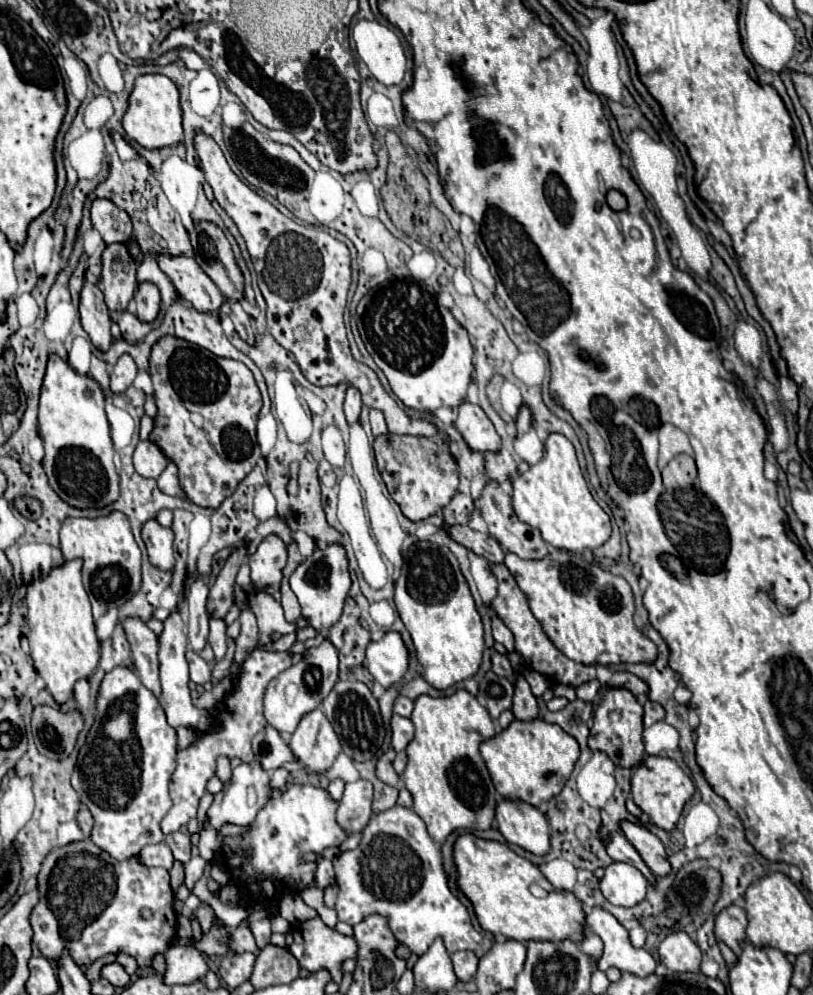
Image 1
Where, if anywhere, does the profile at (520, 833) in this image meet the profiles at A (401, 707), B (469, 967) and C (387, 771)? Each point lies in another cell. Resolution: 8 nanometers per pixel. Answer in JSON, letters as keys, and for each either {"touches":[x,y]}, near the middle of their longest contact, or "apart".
{"A":"apart","B":"apart","C":"apart"}

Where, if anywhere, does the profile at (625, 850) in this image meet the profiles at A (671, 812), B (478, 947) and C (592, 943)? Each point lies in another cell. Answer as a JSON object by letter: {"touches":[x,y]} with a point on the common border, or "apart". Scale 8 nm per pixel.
{"A":"apart","B":"apart","C":"apart"}

